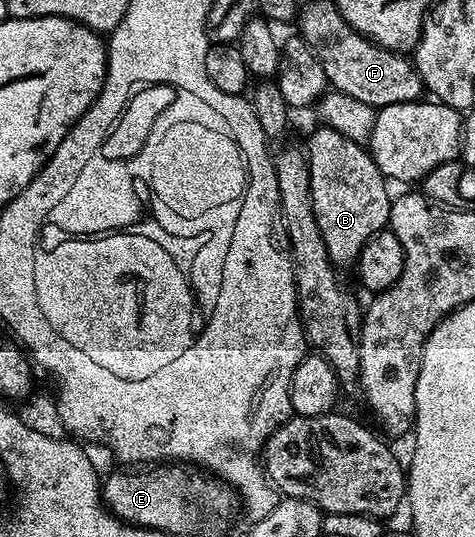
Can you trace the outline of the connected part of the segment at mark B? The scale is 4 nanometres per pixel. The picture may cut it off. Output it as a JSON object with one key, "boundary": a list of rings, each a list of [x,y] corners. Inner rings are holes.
{"boundary":[[[324,124],[305,144],[305,155],[309,162],[313,214],[317,214],[317,226],[321,226],[325,250],[329,250],[336,269],[350,269],[371,235],[388,227],[393,199],[392,193],[387,193],[388,181],[362,143],[345,138]]]}

